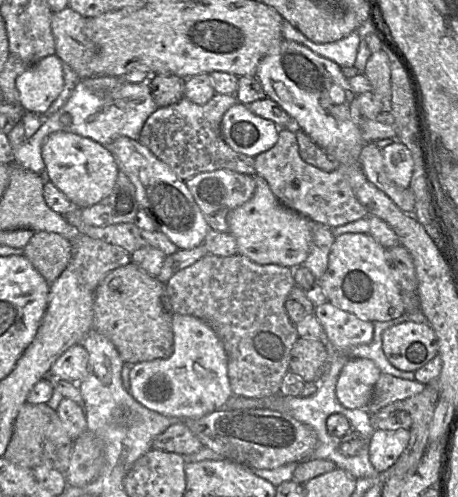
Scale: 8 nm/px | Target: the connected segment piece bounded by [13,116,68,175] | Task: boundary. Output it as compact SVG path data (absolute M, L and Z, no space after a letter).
M44 116L43 123L36 133L19 147L13 149L14 163L34 173L44 175L45 164L42 158L42 146L49 135L58 131L68 131L68 126L52 122L50 116Z

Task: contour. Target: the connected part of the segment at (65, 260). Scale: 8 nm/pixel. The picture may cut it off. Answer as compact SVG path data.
M36 231L23 249L23 255L52 284L65 270L72 257L72 243L64 236Z

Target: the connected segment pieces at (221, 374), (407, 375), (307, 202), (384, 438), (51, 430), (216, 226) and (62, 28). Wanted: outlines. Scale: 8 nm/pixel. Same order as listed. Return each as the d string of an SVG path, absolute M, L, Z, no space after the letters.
M174 313L172 315L174 348L170 356L131 366L130 394L143 406L164 416L182 419L198 419L213 411L227 409L228 399L233 395L228 376L228 357L222 341L215 331L202 320Z
M392 321L385 322L385 323L374 323L374 335L373 339L368 344L363 345L357 345L355 347L351 347L350 349L347 349L346 352L341 352L342 354L346 354L348 358L365 358L370 359L375 362L375 364L378 366L378 368L381 370L382 373L390 374L394 377L414 381L415 375L413 372L406 372L401 371L395 368L393 365L390 364L388 359L385 356L384 350L383 350L383 344L382 344L382 336L385 330L392 325Z
M294 123L288 128L280 128L276 144L269 150L254 157L256 174L267 181L273 194L284 206L307 217L312 222L335 228L369 217L370 214L367 208L357 199L349 182L339 170L325 172L308 164L301 158L295 135L296 130L298 128Z
M375 429L368 440L369 458L373 467L379 473L392 467L406 450L409 440L409 429Z
M26 402L17 414L4 457L12 463L32 470L37 466L48 466L65 474L70 465L73 443L58 413L47 403Z
M218 169L199 173L185 181L196 204L203 213L210 229L219 232L228 232L228 214L238 206L247 202L256 189L254 175L238 173L227 169Z
M70 7L60 12L53 13L51 20L51 29L55 40L55 55L58 56L63 63L69 65L79 79L101 77L93 76L89 68L89 62L94 55L94 44L84 34L85 21L85 17Z

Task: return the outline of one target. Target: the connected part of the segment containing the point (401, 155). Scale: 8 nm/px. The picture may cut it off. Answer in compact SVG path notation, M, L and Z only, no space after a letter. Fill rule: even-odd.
M403 143L380 148L389 179L401 188L409 188L414 172L414 159Z

